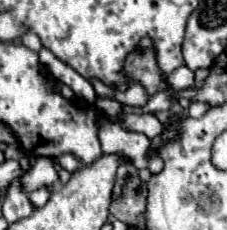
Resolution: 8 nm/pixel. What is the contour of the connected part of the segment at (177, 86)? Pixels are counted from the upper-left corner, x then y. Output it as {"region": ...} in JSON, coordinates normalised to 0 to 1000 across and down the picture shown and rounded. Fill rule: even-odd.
{"region":[[[819,283],[784,291],[775,309],[749,317],[749,335],[731,335],[731,361],[758,396],[802,396],[802,387],[837,387],[855,378],[855,309],[828,300]]]}

